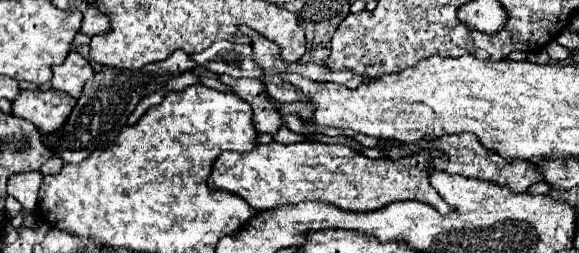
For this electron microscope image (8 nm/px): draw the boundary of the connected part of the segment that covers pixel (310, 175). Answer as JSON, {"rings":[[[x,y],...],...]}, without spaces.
{"rings":[[[277,143],[257,145],[249,153],[225,151],[213,163],[209,175],[211,191],[229,191],[245,199],[253,209],[273,209],[279,205],[297,205],[303,201],[331,203],[343,211],[369,213],[395,201],[417,199],[429,203],[439,213],[449,213],[453,207],[447,205],[441,195],[427,181],[427,159],[433,155],[415,153],[403,159],[369,159],[355,153],[345,145],[325,143]]]}

